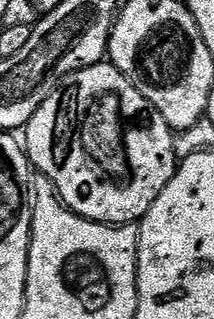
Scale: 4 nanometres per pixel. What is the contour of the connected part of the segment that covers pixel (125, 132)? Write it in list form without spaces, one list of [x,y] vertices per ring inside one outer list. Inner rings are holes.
[[[105,60],[90,68],[70,72],[46,96],[46,100],[28,121],[26,149],[28,160],[43,177],[50,179],[68,209],[91,222],[107,226],[131,226],[160,195],[160,189],[176,175],[177,155],[173,151],[174,131],[164,117],[125,74]]]

